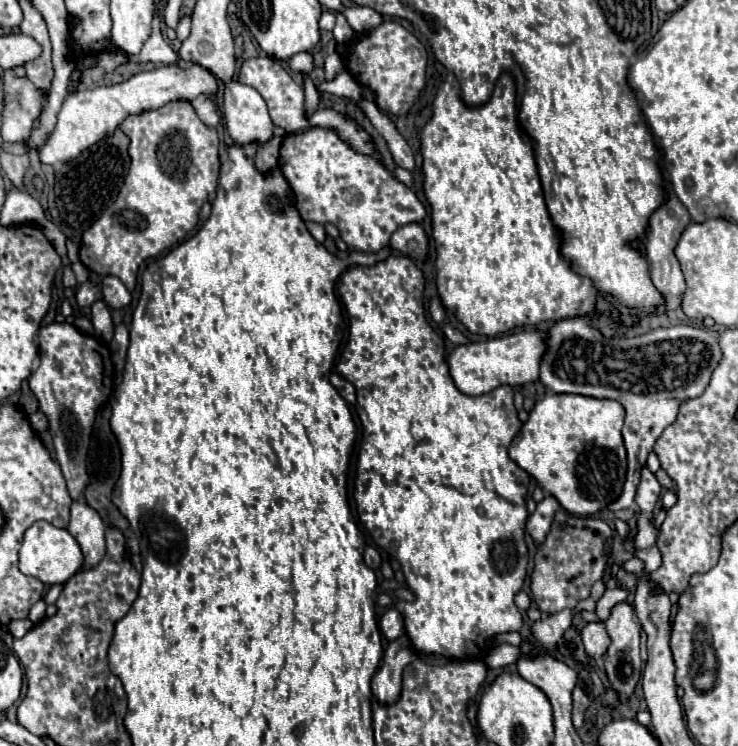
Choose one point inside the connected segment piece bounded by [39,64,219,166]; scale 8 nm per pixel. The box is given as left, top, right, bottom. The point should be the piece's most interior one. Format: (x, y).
(87, 115)

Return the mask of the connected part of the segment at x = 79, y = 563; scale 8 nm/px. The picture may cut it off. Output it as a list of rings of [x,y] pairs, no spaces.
[[[35,522],[23,538],[23,546],[19,550],[19,570],[27,576],[33,576],[41,580],[43,584],[63,584],[67,582],[73,574],[77,574],[83,568],[83,554],[77,544],[77,540],[61,528],[55,528],[49,522]]]

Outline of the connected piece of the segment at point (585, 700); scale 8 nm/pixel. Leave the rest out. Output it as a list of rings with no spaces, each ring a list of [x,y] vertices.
[[[577,686],[573,690],[573,726],[575,728],[583,726],[583,718],[585,718],[585,712],[589,706],[591,706],[589,696],[585,694],[585,690],[581,686]]]

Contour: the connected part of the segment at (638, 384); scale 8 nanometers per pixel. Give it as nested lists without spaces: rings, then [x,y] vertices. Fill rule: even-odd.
[[[583,318],[555,322],[545,336],[545,354],[541,358],[541,384],[561,394],[581,394],[591,398],[609,398],[625,408],[623,440],[629,468],[623,494],[609,510],[629,508],[639,486],[641,468],[653,450],[655,440],[667,424],[675,422],[679,404],[699,396],[709,384],[711,372],[721,360],[721,348],[715,334],[695,326],[659,328],[635,338],[605,338]]]

